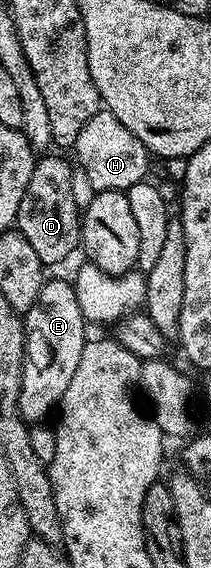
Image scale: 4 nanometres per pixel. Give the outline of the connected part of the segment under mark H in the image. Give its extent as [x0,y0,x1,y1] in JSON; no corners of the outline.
[73,108,149,192]

